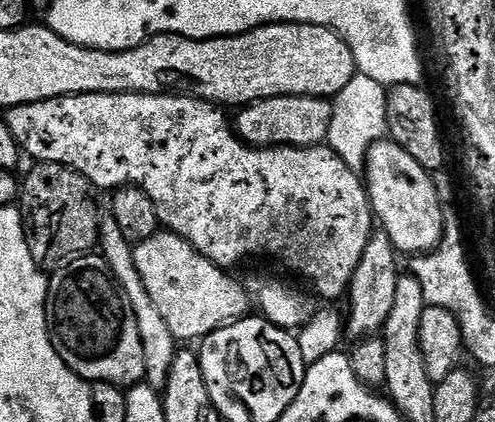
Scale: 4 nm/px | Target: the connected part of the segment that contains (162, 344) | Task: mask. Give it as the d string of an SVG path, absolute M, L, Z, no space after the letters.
M112 216L100 219L99 253L105 263L109 265L109 270L114 278L117 279L117 285L129 299L129 307L133 309L133 315L139 324L139 340L143 342L144 381L154 388L161 388L164 387L167 376L171 372L171 364L177 355L179 342L167 328L167 324L163 324L163 318L159 316L159 310L155 308L155 304L151 304L151 298L147 296L147 290L143 288L143 282L135 268L133 246L125 238L128 238L126 231L119 228L119 224Z

